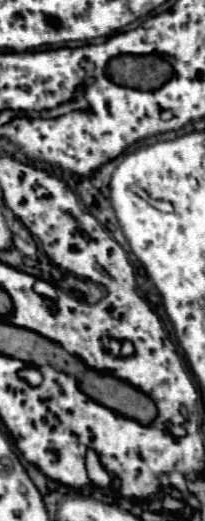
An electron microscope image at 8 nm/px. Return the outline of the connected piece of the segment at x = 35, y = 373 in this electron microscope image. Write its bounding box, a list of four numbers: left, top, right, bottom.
[18,367,42,385]

